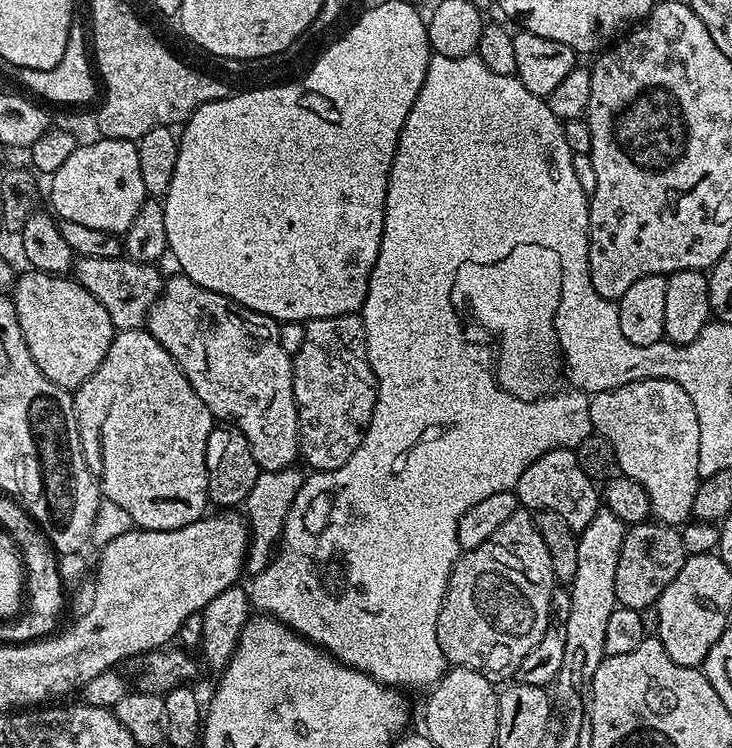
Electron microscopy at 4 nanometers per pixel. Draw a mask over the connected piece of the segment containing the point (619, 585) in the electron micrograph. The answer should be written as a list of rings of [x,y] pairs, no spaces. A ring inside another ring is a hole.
[[[659,522],[631,525],[625,531],[622,550],[618,554],[618,570],[614,570],[617,605],[637,610],[651,609],[666,586],[674,582],[685,559],[684,537],[673,525]]]

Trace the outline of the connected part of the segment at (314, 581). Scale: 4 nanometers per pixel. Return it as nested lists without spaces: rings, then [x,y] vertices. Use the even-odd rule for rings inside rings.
[[[473,54],[462,58],[446,58],[445,56],[433,55],[432,61],[428,63],[428,69],[426,70],[424,88],[418,90],[418,98],[414,98],[414,106],[410,106],[410,114],[406,114],[406,122],[402,126],[402,134],[398,138],[394,162],[390,166],[388,189],[386,190],[386,206],[384,207],[382,246],[378,250],[378,258],[374,262],[374,270],[370,274],[370,282],[368,283],[362,309],[364,341],[368,351],[368,361],[372,367],[372,373],[376,376],[374,414],[370,418],[368,429],[358,446],[358,450],[354,450],[354,454],[350,454],[348,461],[342,466],[338,466],[338,470],[330,470],[329,472],[313,471],[311,474],[305,475],[302,490],[298,490],[298,498],[294,498],[294,506],[290,506],[290,514],[284,523],[284,534],[278,551],[266,566],[266,570],[255,573],[251,577],[252,585],[247,585],[246,591],[253,609],[282,621],[292,631],[300,633],[305,640],[330,653],[335,660],[341,660],[343,664],[350,666],[356,672],[368,673],[380,684],[387,684],[397,690],[424,687],[424,689],[427,689],[444,677],[444,673],[449,667],[449,662],[442,654],[442,646],[438,646],[438,626],[436,623],[438,622],[438,614],[442,610],[444,596],[448,593],[448,579],[452,573],[452,565],[462,555],[462,549],[458,542],[458,518],[462,518],[462,514],[466,514],[466,510],[470,510],[470,506],[475,506],[477,502],[482,502],[482,498],[490,498],[490,494],[513,491],[518,478],[522,478],[522,470],[526,470],[526,466],[530,466],[530,462],[542,458],[542,454],[546,454],[555,448],[575,449],[577,443],[583,440],[586,434],[593,431],[590,414],[588,413],[588,401],[593,394],[608,392],[612,388],[617,388],[630,382],[638,382],[649,378],[668,378],[673,375],[673,345],[661,342],[654,346],[634,346],[634,342],[628,341],[626,334],[622,334],[622,326],[618,326],[617,301],[602,298],[602,294],[598,294],[590,282],[590,274],[588,273],[589,199],[589,193],[582,190],[582,184],[578,182],[578,176],[574,174],[572,151],[570,146],[566,146],[564,125],[554,114],[550,114],[550,106],[545,97],[530,94],[530,90],[526,90],[526,86],[522,86],[522,82],[516,75],[494,74],[494,70],[490,70],[490,66],[486,66],[480,61],[479,55]]]

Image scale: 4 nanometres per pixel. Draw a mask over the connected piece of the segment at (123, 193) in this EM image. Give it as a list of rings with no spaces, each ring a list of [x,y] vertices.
[[[96,138],[93,144],[81,143],[58,166],[56,172],[51,173],[52,180],[52,207],[60,220],[79,222],[82,226],[90,226],[90,230],[106,230],[122,234],[134,222],[134,214],[138,214],[138,206],[146,199],[146,193],[142,186],[142,169],[138,166],[138,150],[136,144],[131,140],[109,140],[107,138]]]

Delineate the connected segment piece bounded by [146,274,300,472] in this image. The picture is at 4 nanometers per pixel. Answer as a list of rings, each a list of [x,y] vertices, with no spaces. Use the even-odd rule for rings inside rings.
[[[175,275],[165,279],[160,297],[152,303],[146,331],[172,355],[194,394],[206,402],[213,417],[246,434],[246,442],[250,442],[261,472],[293,467],[300,456],[300,431],[294,398],[292,356],[282,350],[280,324],[266,314],[258,314],[214,290],[198,286],[186,275]]]

